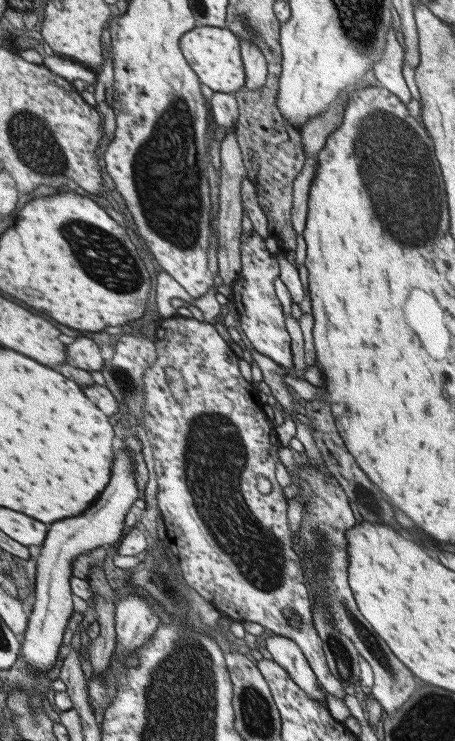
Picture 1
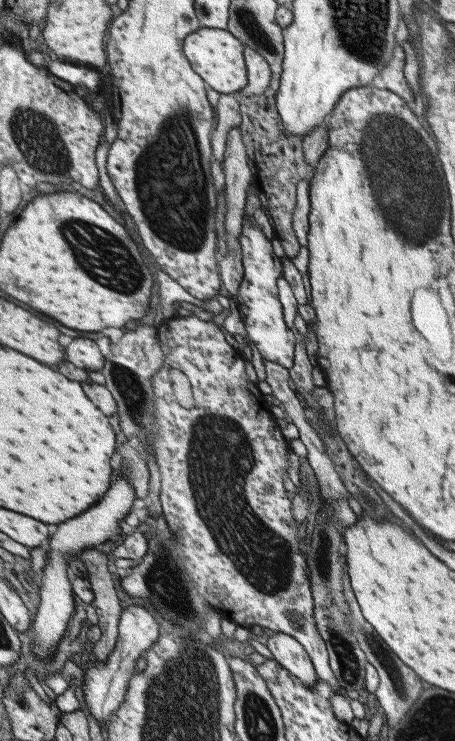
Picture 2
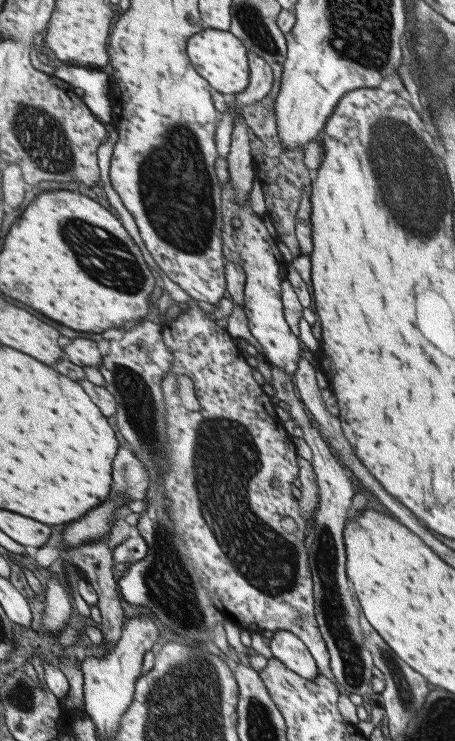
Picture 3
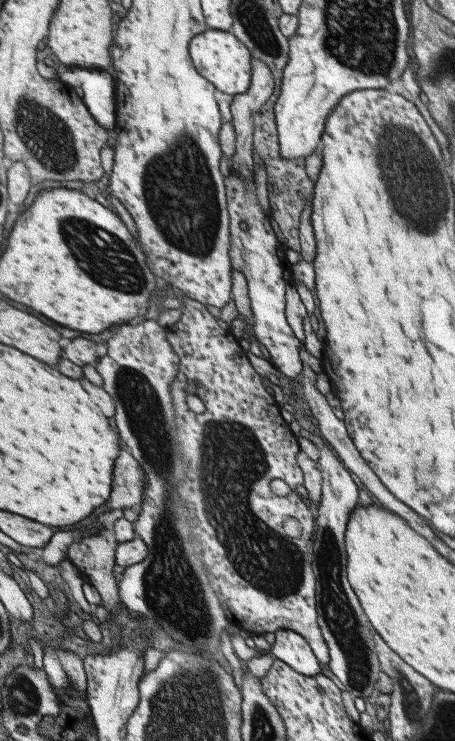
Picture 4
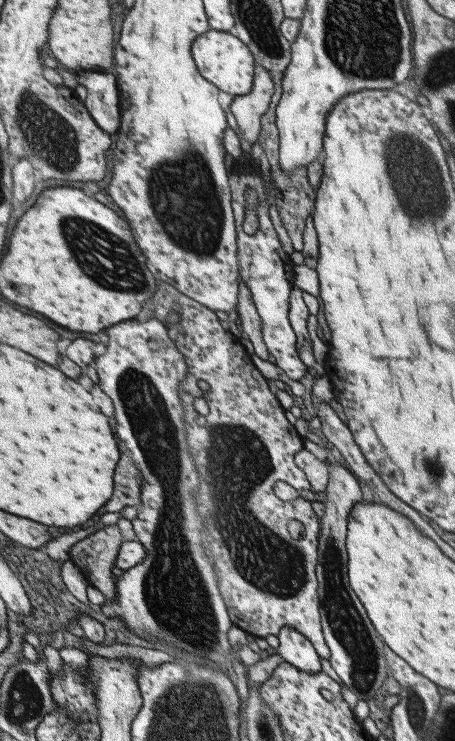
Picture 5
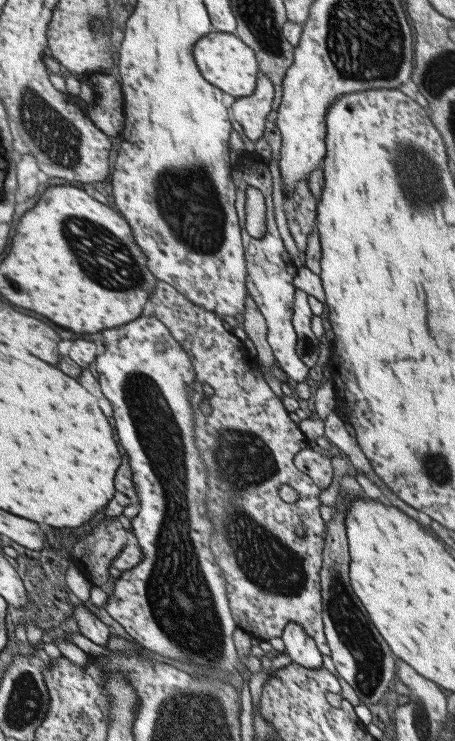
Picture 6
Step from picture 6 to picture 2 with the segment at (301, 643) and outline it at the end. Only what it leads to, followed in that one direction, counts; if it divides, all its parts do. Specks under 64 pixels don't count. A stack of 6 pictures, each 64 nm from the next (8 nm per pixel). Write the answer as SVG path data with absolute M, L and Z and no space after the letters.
M281 632L270 639L265 639L264 642L273 654L273 658L287 667L291 674L295 674L307 688L313 688L317 684L318 671L311 656L305 650L305 646L293 636Z

